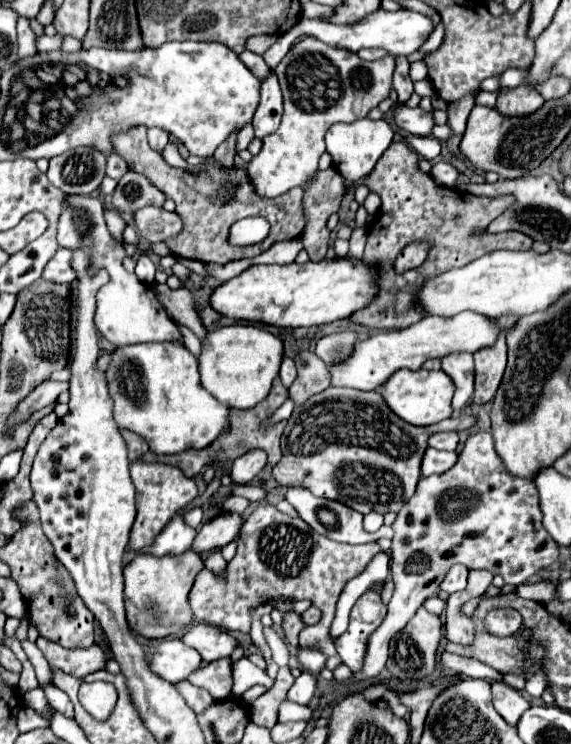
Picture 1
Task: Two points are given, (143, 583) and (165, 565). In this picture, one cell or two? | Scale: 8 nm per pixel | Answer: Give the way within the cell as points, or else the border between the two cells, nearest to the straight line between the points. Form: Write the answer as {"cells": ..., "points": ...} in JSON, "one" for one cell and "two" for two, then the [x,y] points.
{"cells":"one","points":[[150,585]]}

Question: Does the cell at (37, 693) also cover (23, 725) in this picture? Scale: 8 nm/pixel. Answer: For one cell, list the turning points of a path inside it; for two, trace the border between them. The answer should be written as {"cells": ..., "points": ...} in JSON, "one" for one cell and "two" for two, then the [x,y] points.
{"cells":"two","points":[[24,705],[29,706],[31,709],[34,709],[38,714],[40,714],[40,716],[43,716],[50,723]]}

